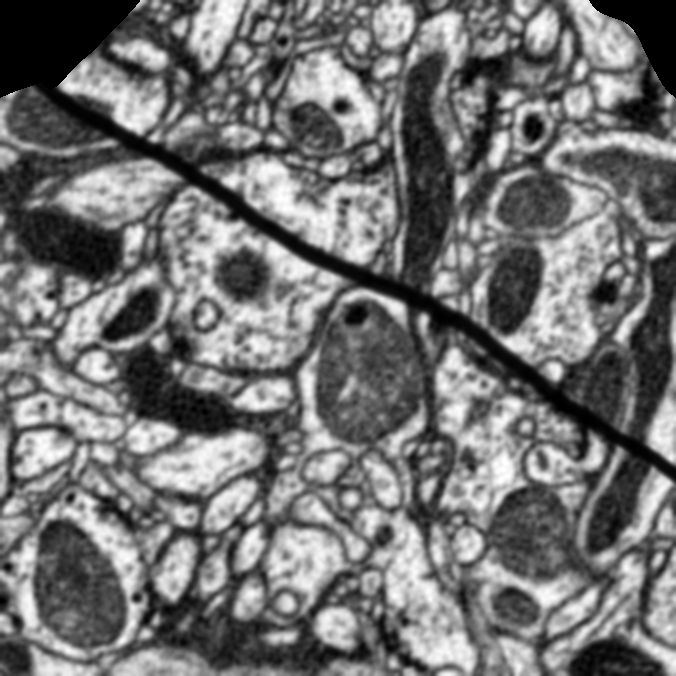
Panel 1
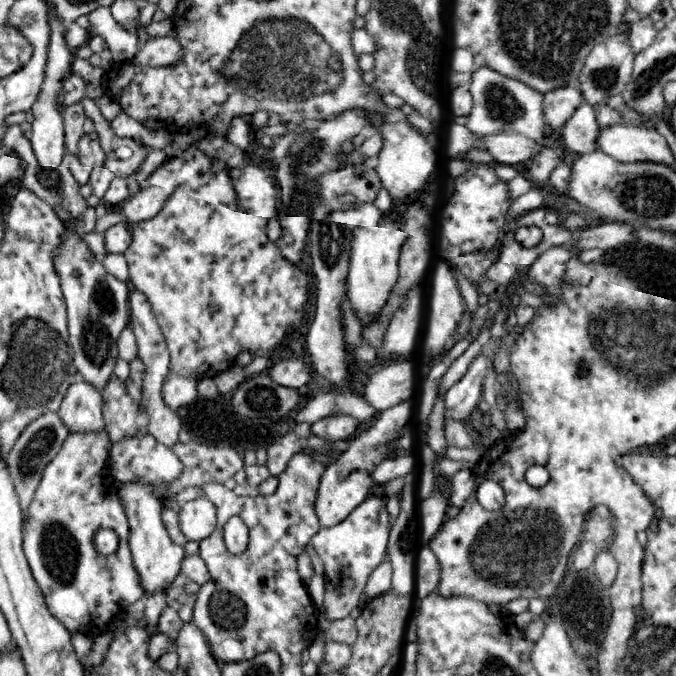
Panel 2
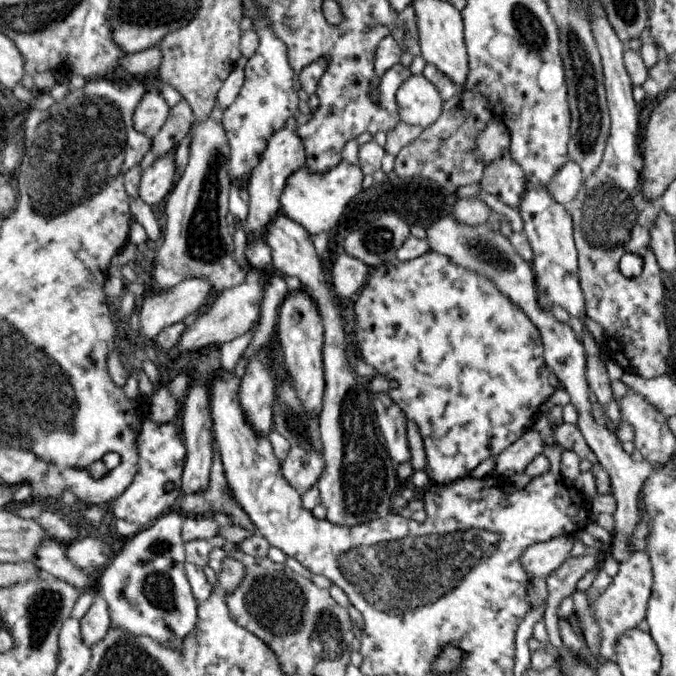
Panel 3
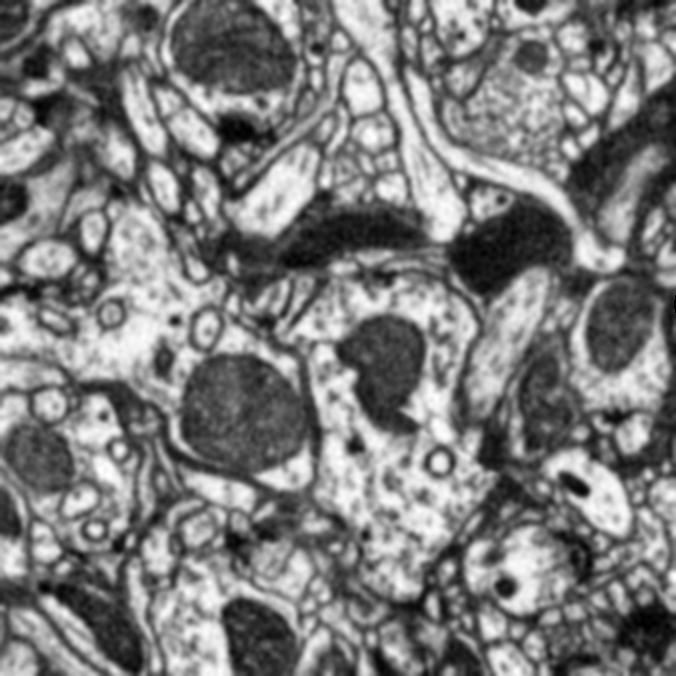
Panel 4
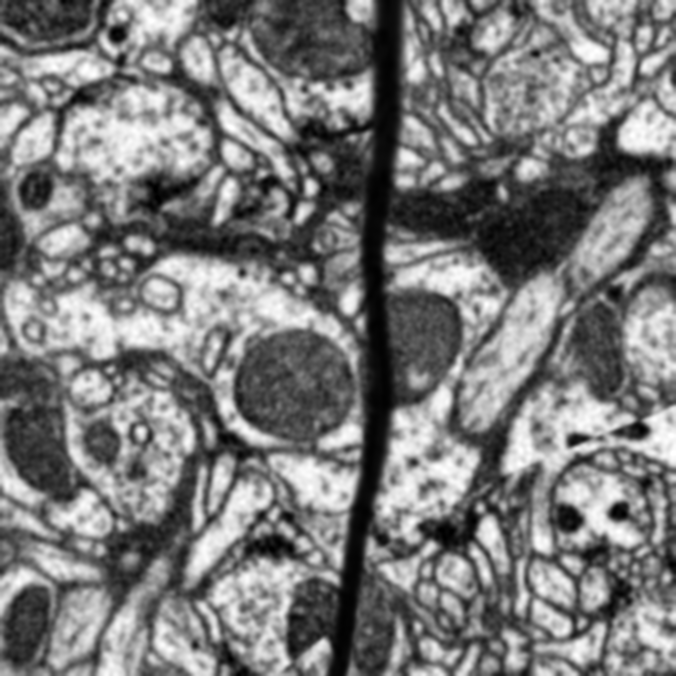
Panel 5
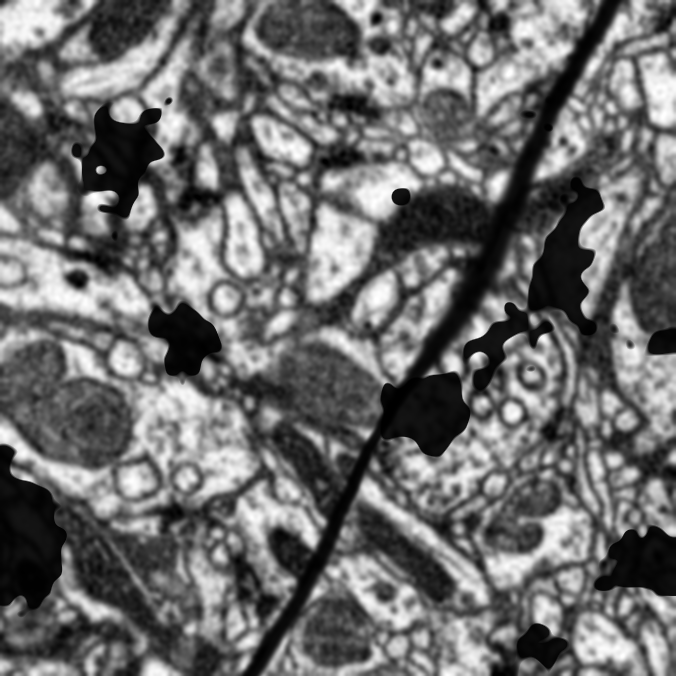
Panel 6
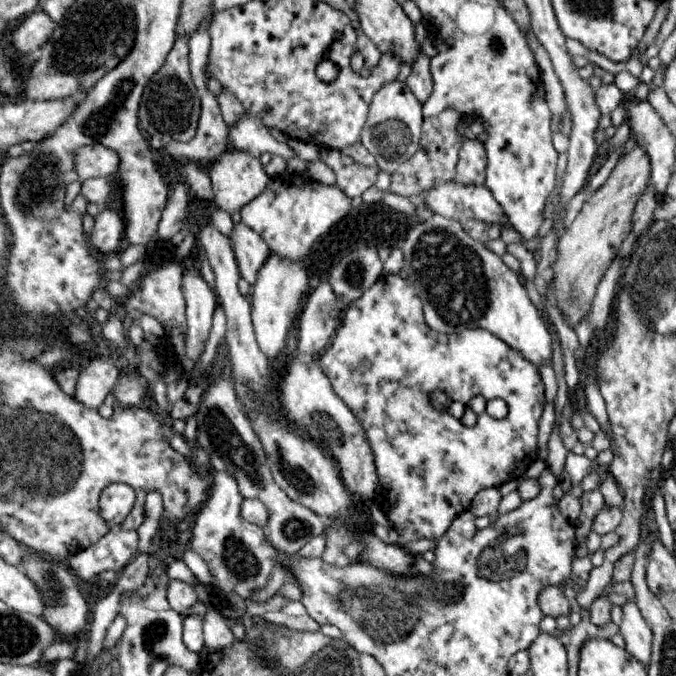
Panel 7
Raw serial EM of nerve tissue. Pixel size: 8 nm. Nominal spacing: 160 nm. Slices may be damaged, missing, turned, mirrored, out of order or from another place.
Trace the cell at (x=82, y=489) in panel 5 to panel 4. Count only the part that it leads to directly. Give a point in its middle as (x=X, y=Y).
(x=43, y=547)

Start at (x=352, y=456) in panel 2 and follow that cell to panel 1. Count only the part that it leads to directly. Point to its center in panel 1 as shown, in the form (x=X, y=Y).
(x=171, y=575)

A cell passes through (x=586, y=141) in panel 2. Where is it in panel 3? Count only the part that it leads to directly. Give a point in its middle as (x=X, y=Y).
(x=50, y=558)

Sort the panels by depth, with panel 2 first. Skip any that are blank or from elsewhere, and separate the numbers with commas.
2, 3, 7, 6, 1, 4, 5

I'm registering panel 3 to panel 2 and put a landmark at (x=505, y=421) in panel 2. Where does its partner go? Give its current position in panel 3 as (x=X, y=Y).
(x=111, y=283)

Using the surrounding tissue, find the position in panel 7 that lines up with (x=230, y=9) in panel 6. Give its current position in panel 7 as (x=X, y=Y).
(x=176, y=42)

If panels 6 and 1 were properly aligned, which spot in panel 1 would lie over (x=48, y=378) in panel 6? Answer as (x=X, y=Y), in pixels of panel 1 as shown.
(x=518, y=596)

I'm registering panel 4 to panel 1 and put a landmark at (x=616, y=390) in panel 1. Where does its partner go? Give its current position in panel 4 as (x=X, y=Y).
(x=101, y=638)

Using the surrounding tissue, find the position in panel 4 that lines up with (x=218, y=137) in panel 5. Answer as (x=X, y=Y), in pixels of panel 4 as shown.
(x=142, y=145)

